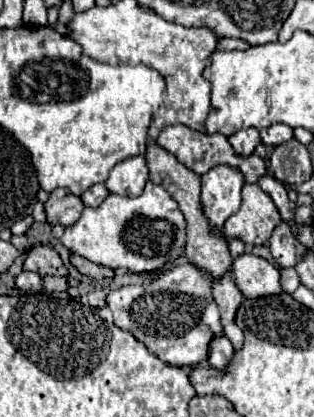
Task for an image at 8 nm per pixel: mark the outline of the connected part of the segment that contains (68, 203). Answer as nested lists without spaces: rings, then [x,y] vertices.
[[[54,189],[50,193],[50,199],[44,203],[44,211],[46,211],[46,221],[50,225],[70,227],[82,215],[84,205],[82,205],[80,197],[68,195],[66,189]]]

